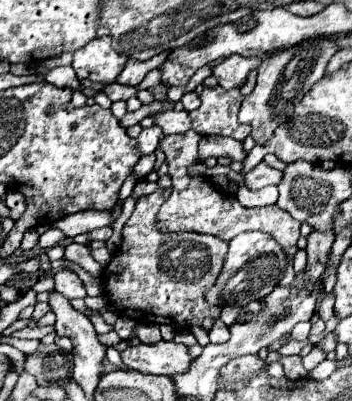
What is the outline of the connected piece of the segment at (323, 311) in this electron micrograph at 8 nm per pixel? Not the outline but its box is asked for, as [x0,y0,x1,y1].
[317,293,335,322]

